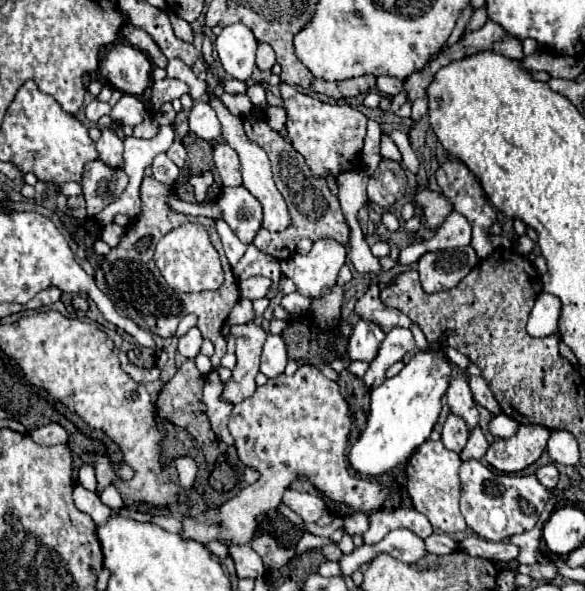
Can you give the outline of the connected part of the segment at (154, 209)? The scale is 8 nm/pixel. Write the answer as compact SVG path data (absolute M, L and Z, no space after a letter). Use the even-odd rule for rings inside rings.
M152 176L144 178L144 182L142 182L142 216L126 230L126 236L122 238L120 246L112 248L110 254L104 258L100 270L94 276L96 278L96 286L112 300L112 304L114 304L114 308L116 308L116 312L120 316L134 320L140 328L144 328L150 334L160 336L160 338L174 336L176 326L180 322L180 316L196 314L198 316L198 324L196 324L198 330L202 332L204 338L210 338L216 344L216 352L214 352L214 356L210 360L212 360L212 366L218 368L220 366L220 358L226 352L226 342L220 336L220 328L224 326L226 316L230 314L234 304L240 300L238 280L236 280L232 268L228 264L228 258L224 254L220 236L216 232L216 222L210 220L210 218L194 218L194 216L184 216L184 214L174 212L170 208L170 204L168 204L168 196L170 194L172 194L172 186L162 184ZM186 222L204 224L208 228L208 232L210 232L210 238L212 238L218 254L222 256L222 268L226 280L218 290L212 290L212 292L206 290L206 292L198 292L198 294L174 292L172 288L166 288L166 282L164 282L162 274L154 266L152 254L154 254L154 248L156 248L158 240L166 232L170 232L172 228L176 228L180 224L186 224Z

